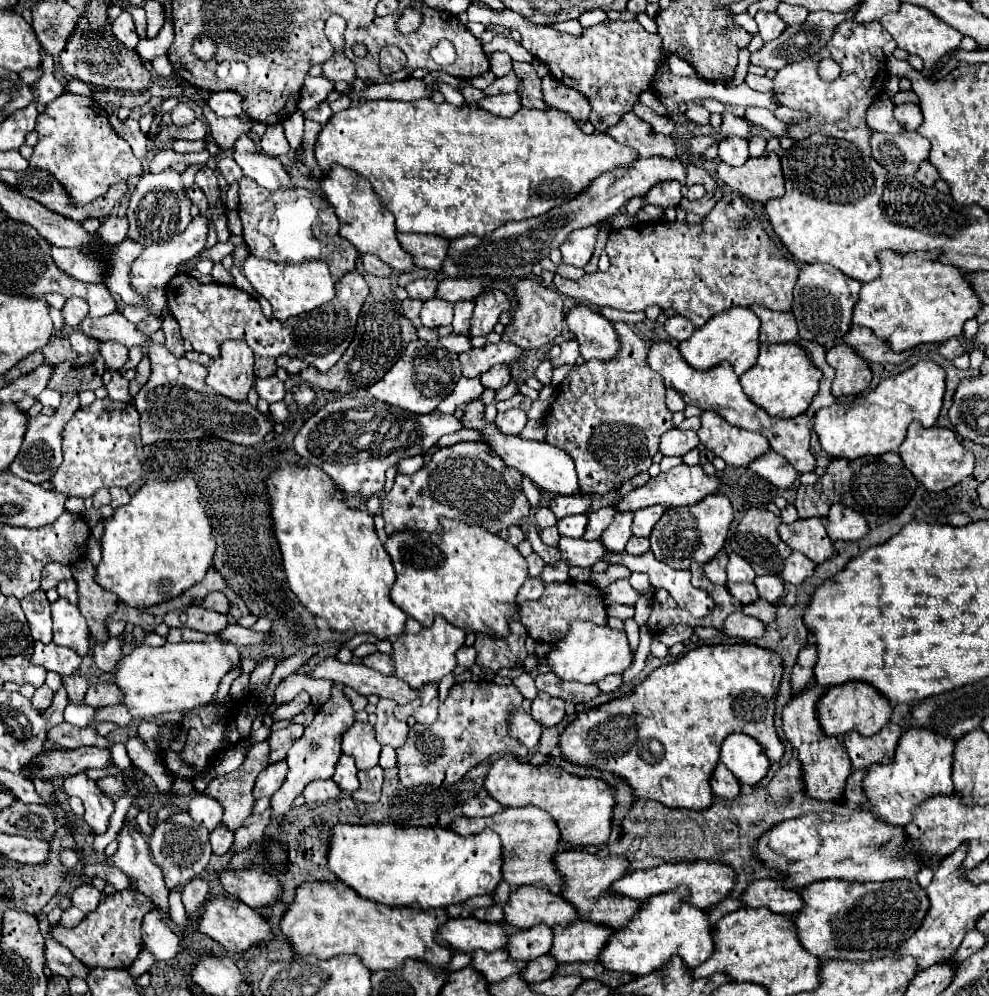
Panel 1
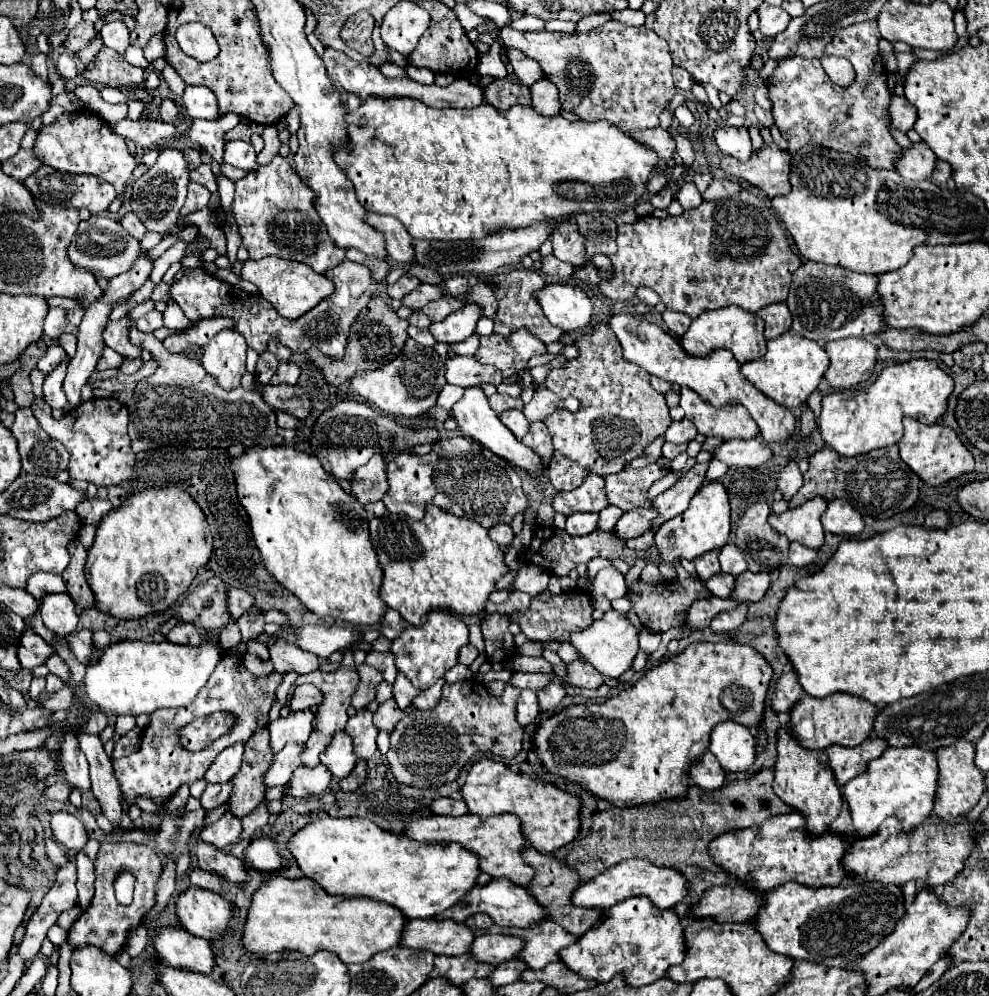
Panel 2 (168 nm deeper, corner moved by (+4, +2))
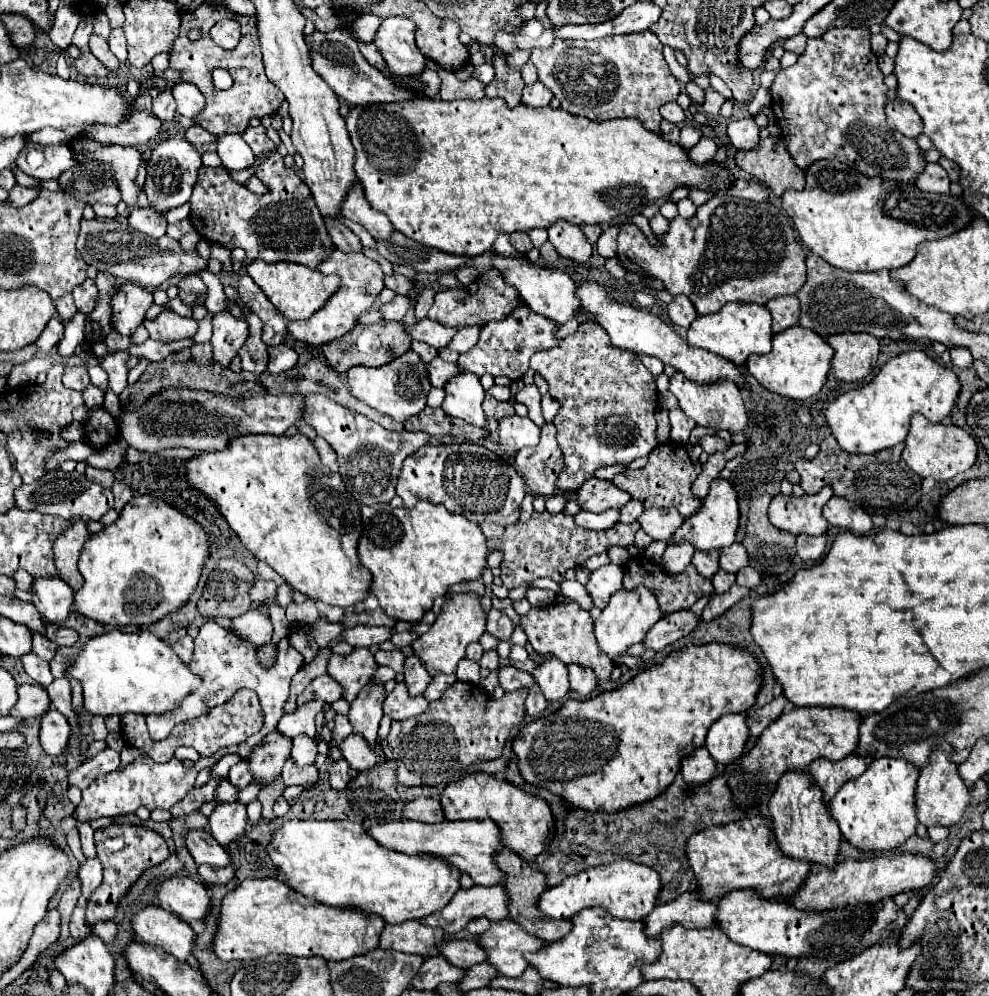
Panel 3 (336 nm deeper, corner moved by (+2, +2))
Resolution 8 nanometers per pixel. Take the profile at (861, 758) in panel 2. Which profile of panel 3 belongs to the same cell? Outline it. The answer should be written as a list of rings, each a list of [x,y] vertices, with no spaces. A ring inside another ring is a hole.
[[[818,758],[808,766],[812,782],[818,782],[822,790],[824,802],[830,802],[834,794],[844,786],[846,782],[846,772],[842,770],[840,762],[830,762],[826,758]]]

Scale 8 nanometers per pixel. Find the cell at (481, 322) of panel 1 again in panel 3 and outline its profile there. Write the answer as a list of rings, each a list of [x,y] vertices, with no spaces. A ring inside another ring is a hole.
[[[424,318],[424,320],[418,320],[414,326],[406,326],[404,328],[406,334],[412,338],[412,340],[420,340],[420,342],[426,342],[430,346],[434,346],[436,350],[444,348],[452,336],[454,336],[454,328],[446,328],[446,326],[440,326],[438,322],[430,320],[430,318]]]

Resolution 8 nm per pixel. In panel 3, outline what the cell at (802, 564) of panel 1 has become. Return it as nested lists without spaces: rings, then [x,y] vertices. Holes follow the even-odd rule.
[[[800,534],[796,540],[796,552],[802,560],[818,560],[826,550],[826,534],[808,536]]]

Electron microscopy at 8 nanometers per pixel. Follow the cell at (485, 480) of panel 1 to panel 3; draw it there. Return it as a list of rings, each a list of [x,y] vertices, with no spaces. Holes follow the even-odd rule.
[[[470,442],[462,444],[428,444],[404,460],[396,494],[412,508],[418,500],[428,500],[446,506],[452,514],[462,514],[472,522],[494,522],[508,526],[518,522],[520,504],[526,494],[524,478],[500,456],[484,446]]]

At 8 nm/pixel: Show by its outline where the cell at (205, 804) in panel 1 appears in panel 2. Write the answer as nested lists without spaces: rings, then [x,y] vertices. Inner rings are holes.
[[[226,782],[226,784],[210,784],[210,786],[202,792],[202,798],[200,798],[204,812],[208,814],[210,810],[220,808],[222,804],[226,804],[230,792],[232,792],[232,784],[230,784],[230,782]]]

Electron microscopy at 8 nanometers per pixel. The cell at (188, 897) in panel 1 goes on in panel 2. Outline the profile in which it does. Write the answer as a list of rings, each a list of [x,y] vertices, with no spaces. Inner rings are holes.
[[[192,870],[190,872],[190,884],[196,888],[204,888],[210,892],[220,892],[220,878],[212,876],[204,870]]]

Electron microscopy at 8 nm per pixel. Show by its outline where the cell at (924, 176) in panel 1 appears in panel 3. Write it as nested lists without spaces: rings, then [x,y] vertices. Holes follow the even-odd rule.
[[[940,156],[940,164],[942,164],[944,170],[948,172],[950,180],[952,180],[952,182],[958,182],[958,178],[960,178],[960,166],[958,166],[954,160],[948,160],[946,156]]]

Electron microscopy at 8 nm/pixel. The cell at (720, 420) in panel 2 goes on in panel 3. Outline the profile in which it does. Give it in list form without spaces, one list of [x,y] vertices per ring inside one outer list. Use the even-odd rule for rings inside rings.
[[[674,372],[670,378],[670,392],[678,398],[680,408],[684,414],[696,424],[712,428],[712,430],[728,430],[728,432],[742,432],[748,424],[748,414],[742,404],[740,390],[734,382],[710,382],[710,386],[700,382],[690,382],[682,372]]]

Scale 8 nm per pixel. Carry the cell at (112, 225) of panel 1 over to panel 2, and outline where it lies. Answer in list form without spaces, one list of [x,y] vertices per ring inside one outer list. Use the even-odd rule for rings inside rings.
[[[126,212],[126,214],[122,216],[120,224],[122,224],[122,226],[124,226],[124,230],[126,230],[128,234],[132,234],[136,240],[140,240],[140,238],[144,236],[144,232],[146,232],[144,224],[140,222],[140,218],[138,218],[134,212]]]

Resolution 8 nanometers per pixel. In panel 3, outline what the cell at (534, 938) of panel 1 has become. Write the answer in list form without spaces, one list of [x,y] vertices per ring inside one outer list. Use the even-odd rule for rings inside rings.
[[[444,940],[438,944],[440,956],[444,956],[450,964],[466,970],[474,964],[486,962],[486,952],[474,940]]]

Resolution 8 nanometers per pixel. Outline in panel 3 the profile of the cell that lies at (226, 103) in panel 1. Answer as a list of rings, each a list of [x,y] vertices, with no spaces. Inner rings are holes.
[[[186,82],[174,84],[172,96],[176,100],[176,112],[182,116],[188,116],[188,118],[196,118],[206,104],[200,90],[194,84],[186,84]]]

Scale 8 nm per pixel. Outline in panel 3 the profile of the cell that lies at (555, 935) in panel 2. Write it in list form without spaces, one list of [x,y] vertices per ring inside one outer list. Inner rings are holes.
[[[502,920],[490,924],[490,930],[480,934],[478,944],[484,946],[486,962],[494,966],[500,976],[516,978],[528,968],[522,954],[540,950],[546,942],[528,934],[522,926],[514,926],[512,920]]]

